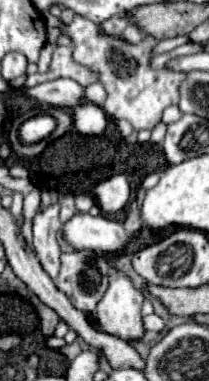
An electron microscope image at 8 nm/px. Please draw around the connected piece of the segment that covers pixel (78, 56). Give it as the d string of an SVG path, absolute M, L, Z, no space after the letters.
M76 16L72 24L66 24L64 32L74 40L74 60L94 72L104 86L108 98L102 108L108 116L128 120L134 130L152 130L154 124L162 118L164 108L180 100L180 84L186 80L186 72L178 72L174 68L154 70L150 66L154 56L152 48L158 44L154 36L146 34L142 42L130 44L120 36L106 34L98 24L82 16Z

